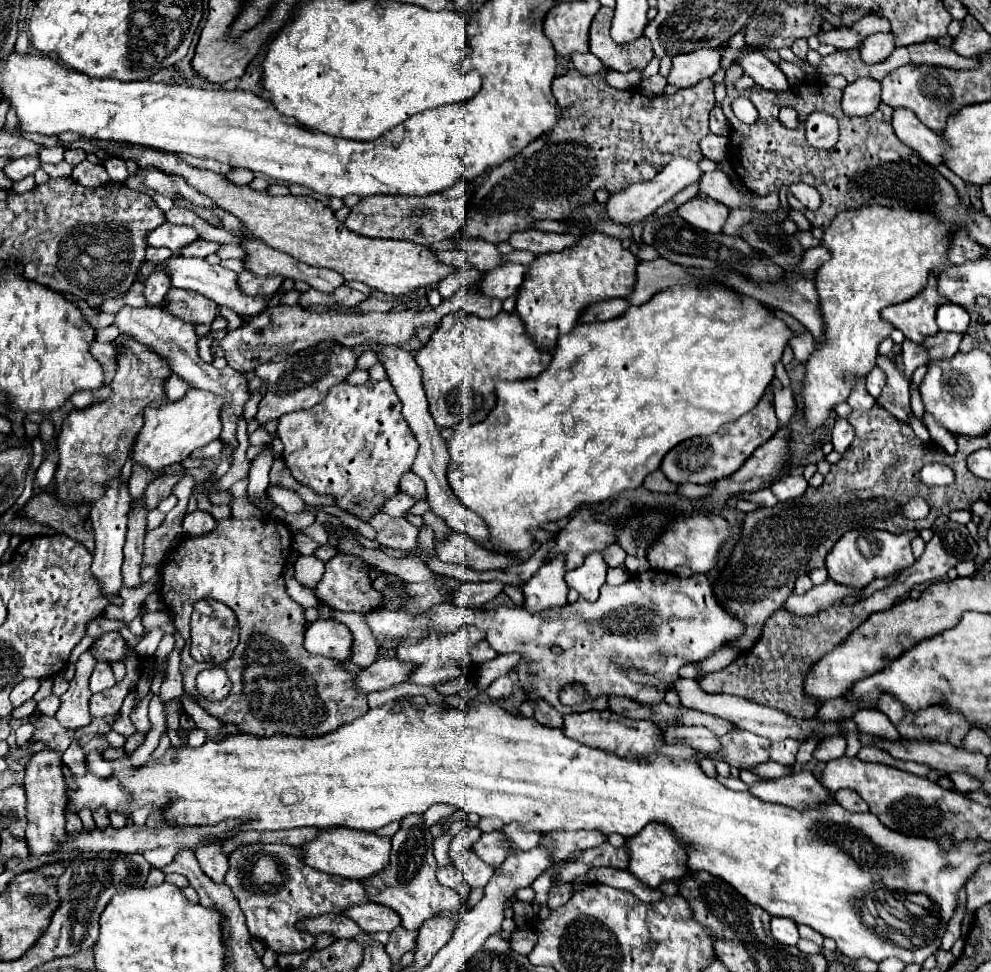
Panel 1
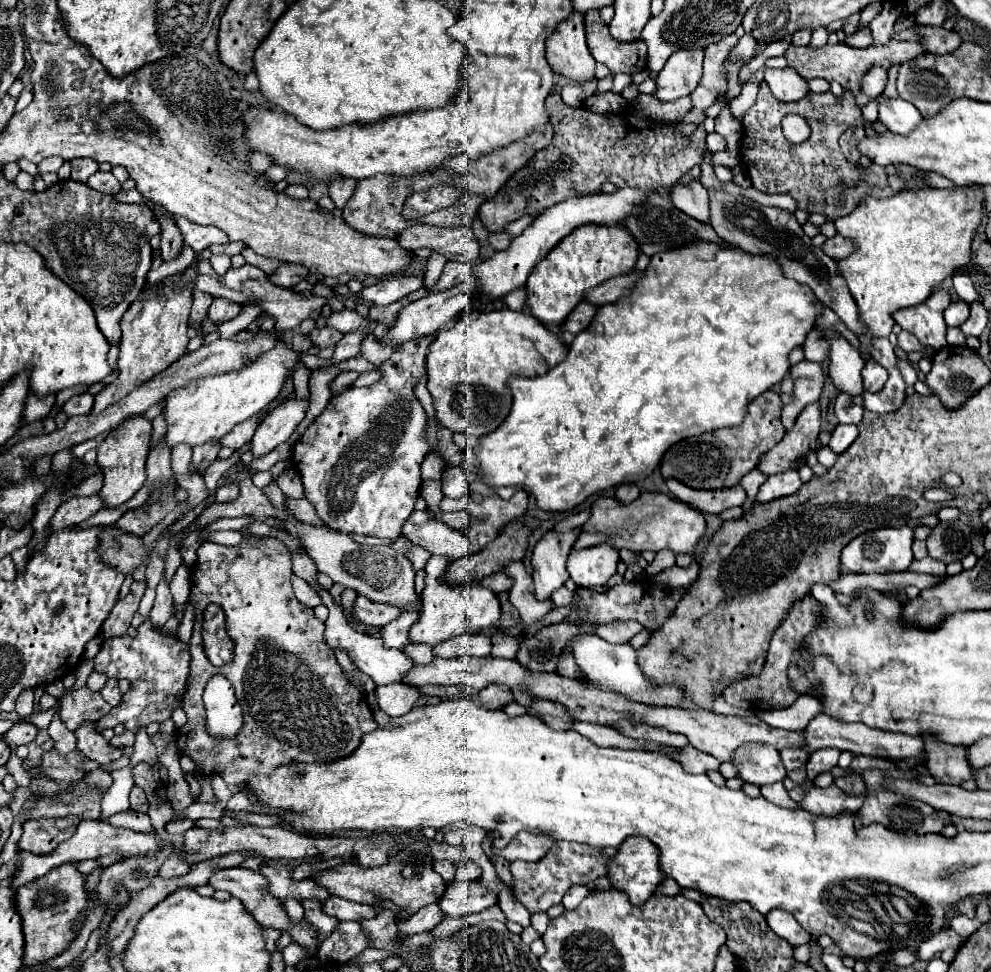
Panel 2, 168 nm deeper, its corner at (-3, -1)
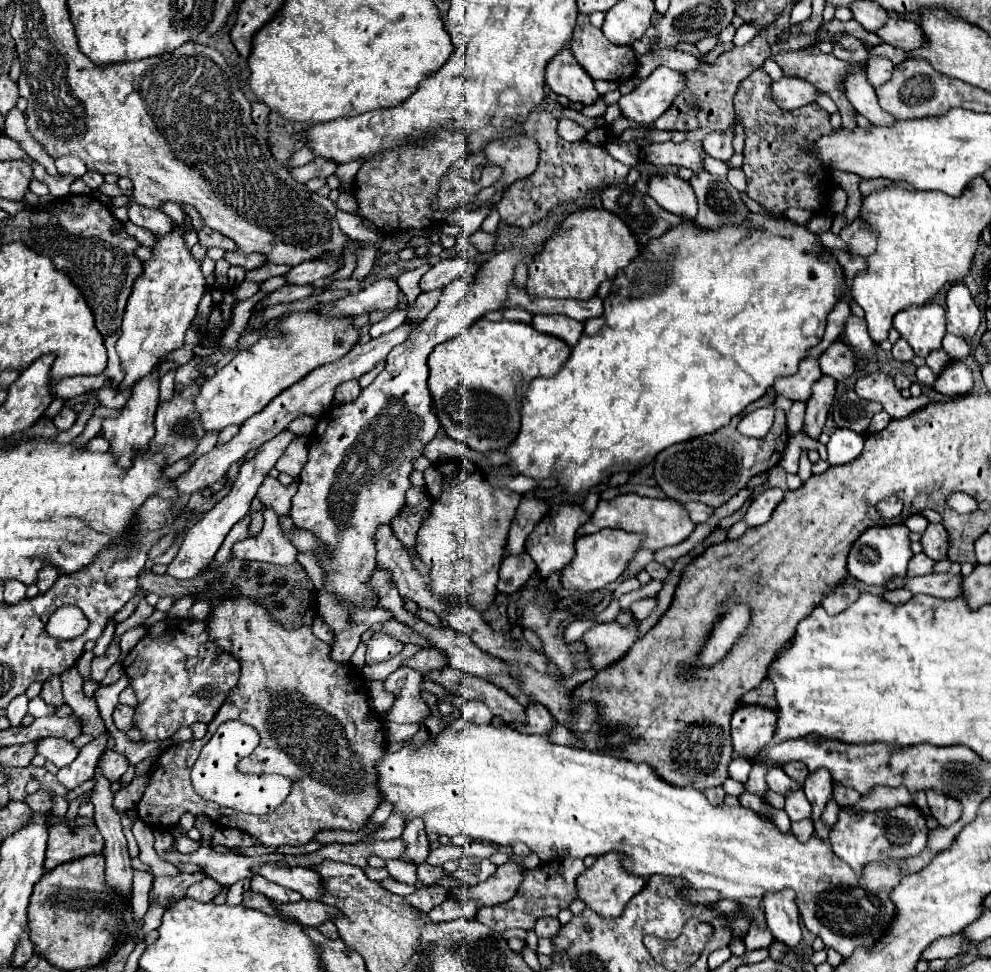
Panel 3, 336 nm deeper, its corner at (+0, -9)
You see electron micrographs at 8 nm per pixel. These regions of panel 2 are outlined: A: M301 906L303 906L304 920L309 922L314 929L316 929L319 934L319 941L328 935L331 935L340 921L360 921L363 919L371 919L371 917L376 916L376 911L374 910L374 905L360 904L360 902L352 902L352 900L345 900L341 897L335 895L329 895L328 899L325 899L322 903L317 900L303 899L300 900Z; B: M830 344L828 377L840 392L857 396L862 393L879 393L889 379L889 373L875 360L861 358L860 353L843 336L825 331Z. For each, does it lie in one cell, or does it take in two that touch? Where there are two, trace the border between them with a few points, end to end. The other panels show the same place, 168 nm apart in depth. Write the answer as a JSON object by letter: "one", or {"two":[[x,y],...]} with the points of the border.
{"A":{"two":[[322,903],[321,908],[339,921]]},"B":{"two":[[866,359],[860,371],[864,392]]}}

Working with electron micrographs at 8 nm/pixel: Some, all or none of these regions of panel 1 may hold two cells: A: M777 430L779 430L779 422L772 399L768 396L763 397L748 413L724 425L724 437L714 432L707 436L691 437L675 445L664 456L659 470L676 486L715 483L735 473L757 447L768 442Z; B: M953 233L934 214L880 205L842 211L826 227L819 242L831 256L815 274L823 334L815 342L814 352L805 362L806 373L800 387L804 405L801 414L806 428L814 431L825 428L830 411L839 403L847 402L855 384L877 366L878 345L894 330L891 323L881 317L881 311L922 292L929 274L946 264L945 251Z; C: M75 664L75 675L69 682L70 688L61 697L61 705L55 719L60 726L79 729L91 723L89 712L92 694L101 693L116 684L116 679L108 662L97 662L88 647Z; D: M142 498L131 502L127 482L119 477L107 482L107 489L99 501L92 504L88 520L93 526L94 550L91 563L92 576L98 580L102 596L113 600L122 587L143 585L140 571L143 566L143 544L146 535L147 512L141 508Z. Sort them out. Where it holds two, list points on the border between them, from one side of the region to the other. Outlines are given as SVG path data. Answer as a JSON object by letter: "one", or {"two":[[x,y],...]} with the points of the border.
{"A":"one","B":"one","C":{"two":[[96,661],[88,680],[89,689],[93,693]]},"D":{"two":[[131,502],[120,567],[123,585]]}}

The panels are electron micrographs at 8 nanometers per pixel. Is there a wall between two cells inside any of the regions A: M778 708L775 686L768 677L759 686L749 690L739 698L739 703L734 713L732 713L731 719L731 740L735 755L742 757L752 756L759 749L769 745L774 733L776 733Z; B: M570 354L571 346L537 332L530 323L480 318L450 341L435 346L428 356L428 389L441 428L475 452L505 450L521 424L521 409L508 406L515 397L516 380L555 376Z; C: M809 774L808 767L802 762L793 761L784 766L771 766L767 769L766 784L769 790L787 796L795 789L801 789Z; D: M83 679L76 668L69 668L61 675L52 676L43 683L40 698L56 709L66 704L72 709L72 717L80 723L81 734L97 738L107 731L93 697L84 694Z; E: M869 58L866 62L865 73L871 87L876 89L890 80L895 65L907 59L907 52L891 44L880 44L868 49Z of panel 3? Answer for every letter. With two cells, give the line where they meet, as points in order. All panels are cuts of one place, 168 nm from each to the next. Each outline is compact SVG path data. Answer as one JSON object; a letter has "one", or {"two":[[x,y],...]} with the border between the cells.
{"A":{"two":[[738,704],[759,705],[776,711]]},"B":"one","C":{"two":[[781,767],[788,776],[797,781],[801,786]]},"D":{"two":[[60,675],[60,687],[64,703]]},"E":{"two":[[869,57],[874,55],[882,56],[890,59],[895,64]]}}

